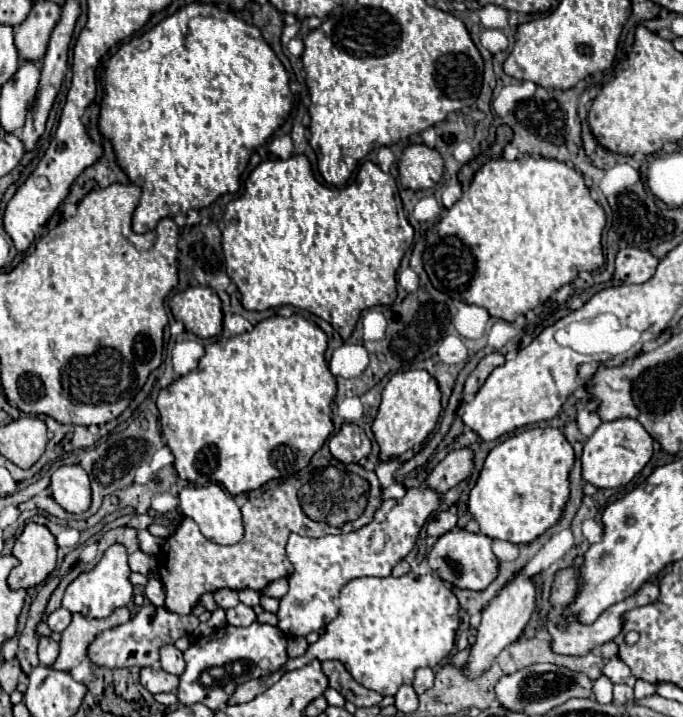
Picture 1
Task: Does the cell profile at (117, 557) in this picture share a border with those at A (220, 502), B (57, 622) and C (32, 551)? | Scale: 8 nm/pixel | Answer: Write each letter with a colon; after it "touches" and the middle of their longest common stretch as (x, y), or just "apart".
A: apart
B: touches (66, 608)
C: apart

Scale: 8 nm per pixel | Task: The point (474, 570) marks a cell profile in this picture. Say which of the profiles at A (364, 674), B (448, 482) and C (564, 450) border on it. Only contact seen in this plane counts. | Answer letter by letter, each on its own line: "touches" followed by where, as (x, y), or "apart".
A: touches (441, 580)
B: apart
C: touches (486, 535)

